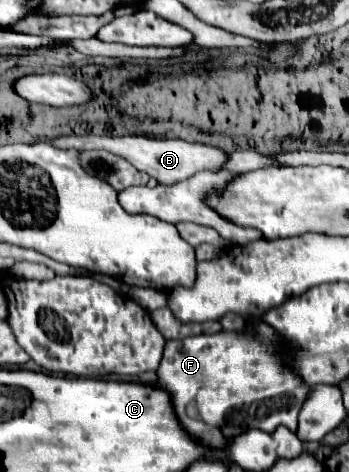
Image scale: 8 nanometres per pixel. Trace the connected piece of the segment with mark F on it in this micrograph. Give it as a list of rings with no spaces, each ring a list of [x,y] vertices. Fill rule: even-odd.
[[[260,321],[252,323],[246,331],[240,333],[220,331],[214,335],[188,337],[184,341],[166,341],[164,357],[156,375],[158,379],[154,385],[164,387],[164,391],[172,395],[172,405],[176,411],[176,419],[180,419],[180,425],[190,431],[190,435],[196,435],[196,439],[200,439],[204,447],[220,451],[228,447],[228,439],[244,433],[246,429],[260,429],[272,433],[278,425],[284,425],[296,433],[296,417],[310,391],[310,387],[304,385],[294,371],[282,365],[276,333],[272,331],[272,327]],[[188,403],[194,407],[194,411],[188,409]]]

